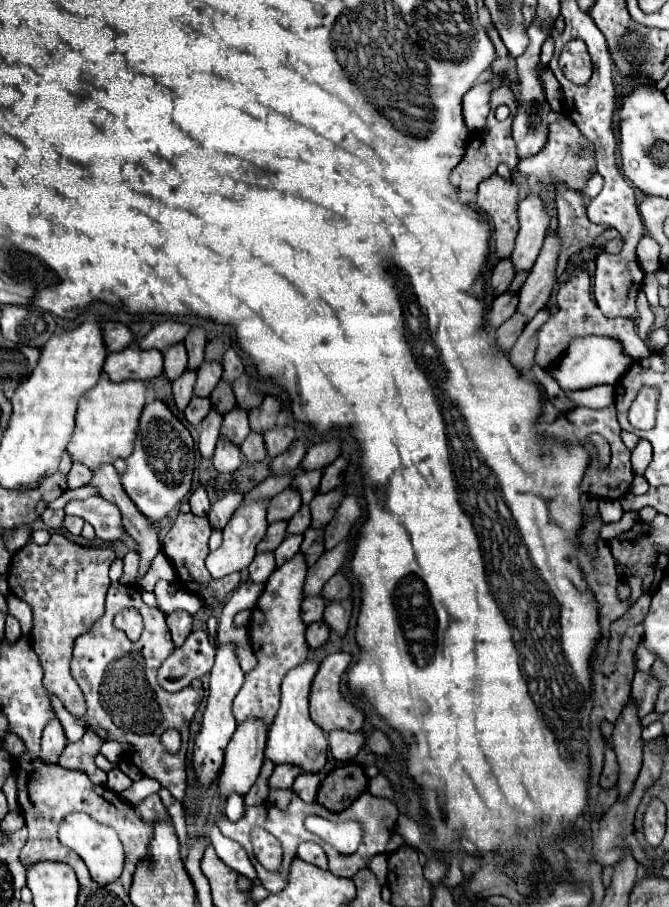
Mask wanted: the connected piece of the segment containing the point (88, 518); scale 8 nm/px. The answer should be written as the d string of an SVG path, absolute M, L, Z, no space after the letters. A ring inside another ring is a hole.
M93 496L87 500L71 500L65 506L67 514L79 516L95 528L97 538L113 542L119 540L125 530L121 526L121 512L115 504L103 500L101 496Z

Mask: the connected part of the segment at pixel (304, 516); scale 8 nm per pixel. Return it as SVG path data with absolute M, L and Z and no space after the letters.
M301 506L299 512L287 522L287 534L303 534L311 526L309 506Z

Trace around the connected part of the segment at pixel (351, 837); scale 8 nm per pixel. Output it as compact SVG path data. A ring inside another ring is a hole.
M309 816L305 820L305 828L331 844L341 856L349 856L351 848L357 848L363 838L357 822L329 822L319 816Z

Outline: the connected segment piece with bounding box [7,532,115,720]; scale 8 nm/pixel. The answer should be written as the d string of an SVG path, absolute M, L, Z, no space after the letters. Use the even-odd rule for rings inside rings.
M53 532L51 540L45 546L37 546L35 542L29 542L29 544L25 544L25 548L17 550L11 558L11 568L7 574L11 592L15 596L21 596L21 600L31 604L31 608L33 608L35 620L33 620L33 632L29 634L29 638L31 638L31 648L41 658L41 664L45 670L43 688L47 692L55 694L63 702L63 706L79 720L85 718L85 698L83 698L79 684L69 674L71 652L73 652L75 638L85 634L89 630L89 626L93 626L103 616L105 594L111 584L107 574L109 574L109 566L113 560L115 560L115 552L111 548L83 548L83 546L69 542L63 534Z

